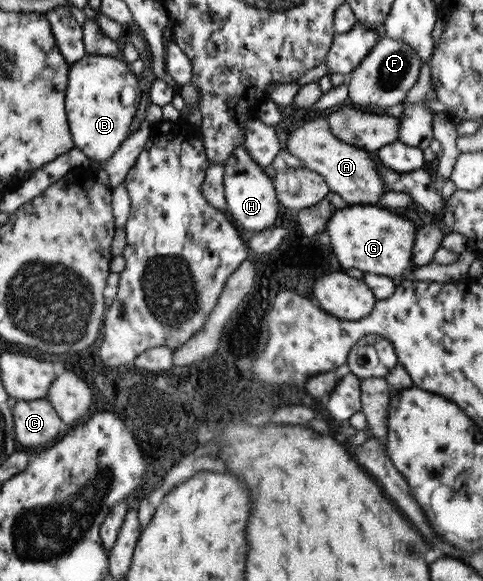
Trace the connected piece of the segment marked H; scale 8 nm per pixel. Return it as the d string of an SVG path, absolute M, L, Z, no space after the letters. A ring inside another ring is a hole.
M240 143L223 163L223 194L230 217L248 231L262 231L270 227L278 215L278 201L271 179L252 161Z

